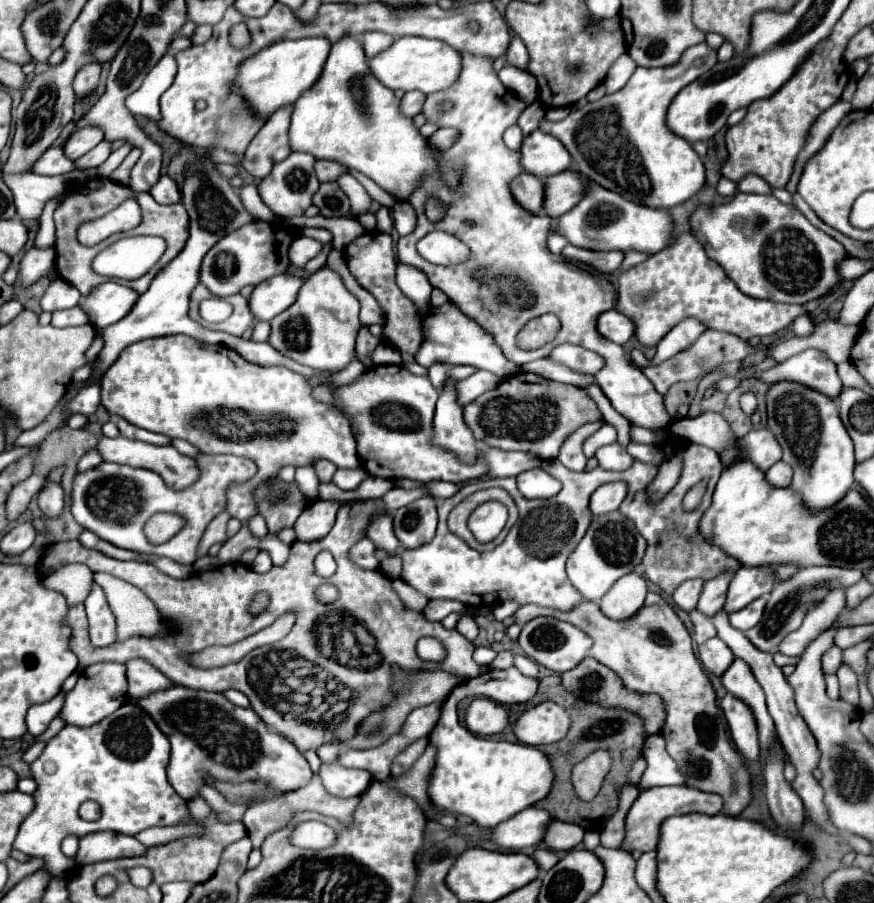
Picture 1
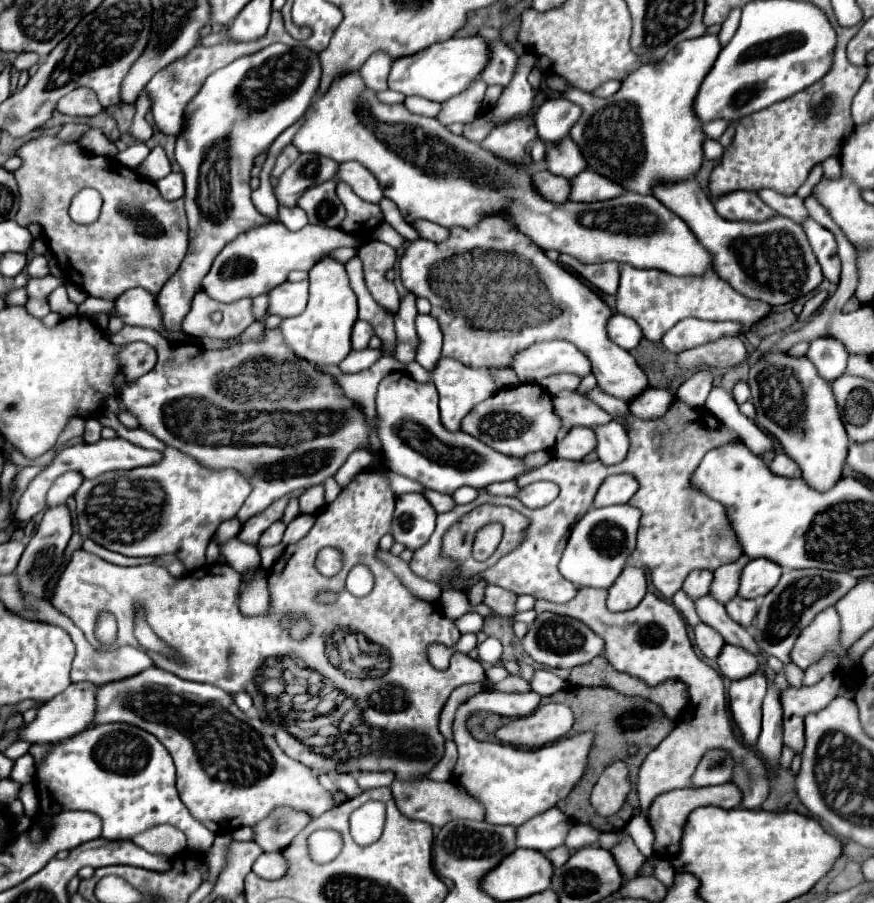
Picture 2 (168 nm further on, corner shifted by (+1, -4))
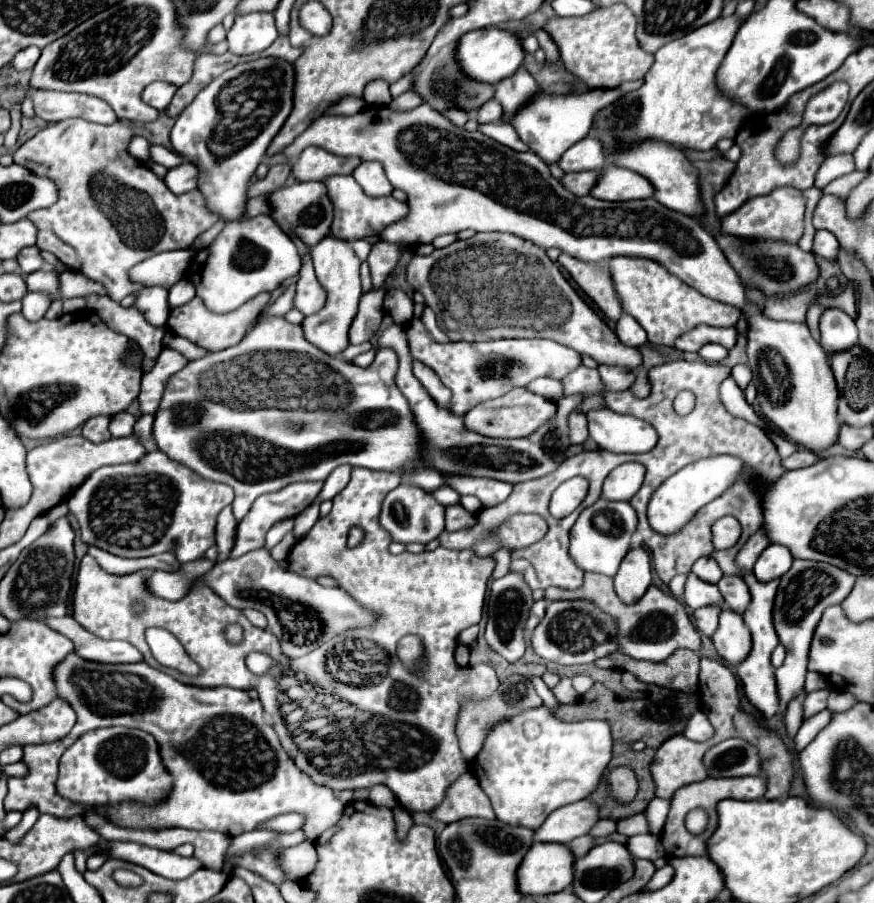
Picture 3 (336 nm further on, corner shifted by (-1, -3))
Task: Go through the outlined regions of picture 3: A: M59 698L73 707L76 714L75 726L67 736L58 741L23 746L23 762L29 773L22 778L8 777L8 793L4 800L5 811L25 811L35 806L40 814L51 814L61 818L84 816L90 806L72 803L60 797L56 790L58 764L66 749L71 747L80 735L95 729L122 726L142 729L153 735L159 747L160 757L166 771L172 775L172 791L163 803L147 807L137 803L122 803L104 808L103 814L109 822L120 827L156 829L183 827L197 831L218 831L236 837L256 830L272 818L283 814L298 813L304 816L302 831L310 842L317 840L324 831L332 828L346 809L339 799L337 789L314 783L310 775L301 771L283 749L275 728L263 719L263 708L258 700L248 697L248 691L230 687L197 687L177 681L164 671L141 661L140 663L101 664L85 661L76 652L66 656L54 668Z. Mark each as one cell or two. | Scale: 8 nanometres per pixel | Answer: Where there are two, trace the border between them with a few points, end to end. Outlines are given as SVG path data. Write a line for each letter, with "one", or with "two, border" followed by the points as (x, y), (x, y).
A: one

